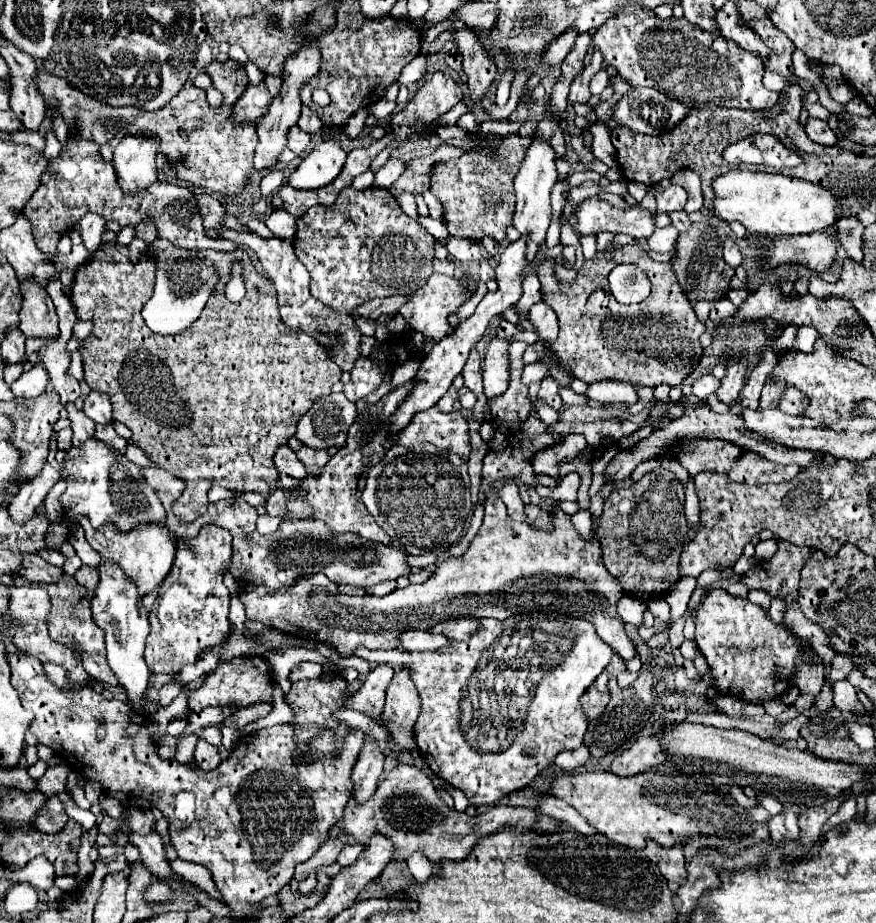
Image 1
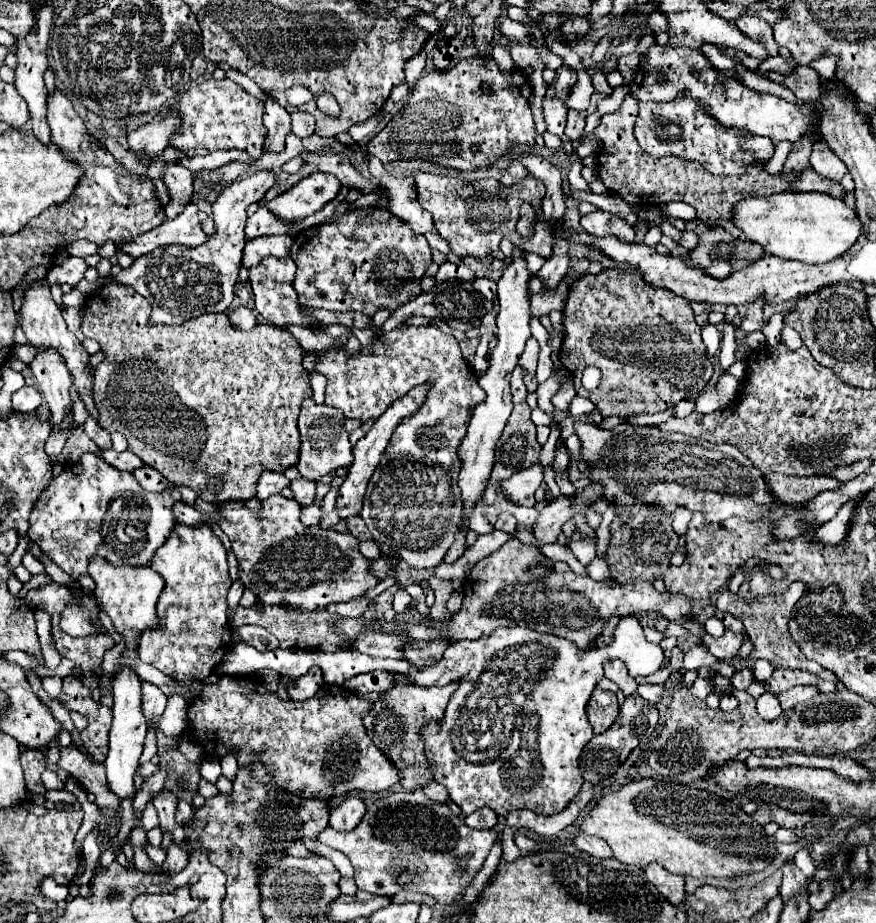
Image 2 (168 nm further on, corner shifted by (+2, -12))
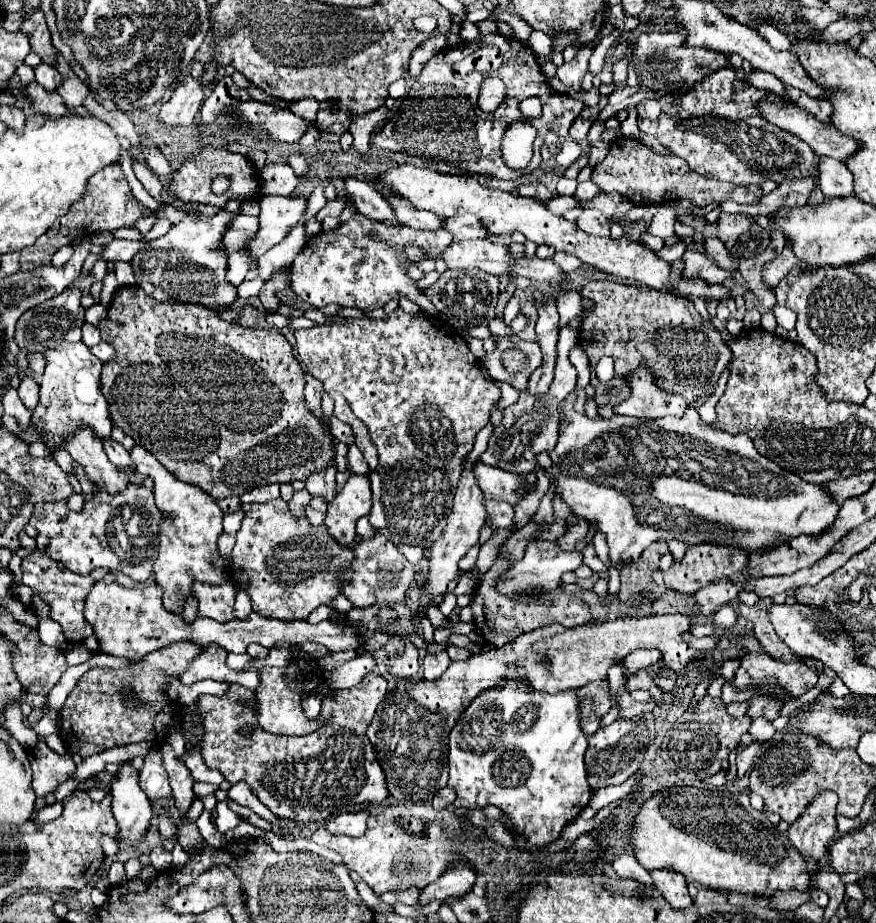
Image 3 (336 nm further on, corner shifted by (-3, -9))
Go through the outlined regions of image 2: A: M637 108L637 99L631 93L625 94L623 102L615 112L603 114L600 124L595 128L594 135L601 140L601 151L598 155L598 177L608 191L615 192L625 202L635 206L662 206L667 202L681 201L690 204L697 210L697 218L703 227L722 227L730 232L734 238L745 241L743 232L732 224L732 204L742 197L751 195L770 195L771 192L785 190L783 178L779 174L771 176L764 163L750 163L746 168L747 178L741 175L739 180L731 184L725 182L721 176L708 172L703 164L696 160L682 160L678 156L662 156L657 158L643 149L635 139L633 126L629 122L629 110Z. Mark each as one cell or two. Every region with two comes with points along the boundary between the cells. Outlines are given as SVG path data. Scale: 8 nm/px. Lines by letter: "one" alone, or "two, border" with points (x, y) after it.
A: one

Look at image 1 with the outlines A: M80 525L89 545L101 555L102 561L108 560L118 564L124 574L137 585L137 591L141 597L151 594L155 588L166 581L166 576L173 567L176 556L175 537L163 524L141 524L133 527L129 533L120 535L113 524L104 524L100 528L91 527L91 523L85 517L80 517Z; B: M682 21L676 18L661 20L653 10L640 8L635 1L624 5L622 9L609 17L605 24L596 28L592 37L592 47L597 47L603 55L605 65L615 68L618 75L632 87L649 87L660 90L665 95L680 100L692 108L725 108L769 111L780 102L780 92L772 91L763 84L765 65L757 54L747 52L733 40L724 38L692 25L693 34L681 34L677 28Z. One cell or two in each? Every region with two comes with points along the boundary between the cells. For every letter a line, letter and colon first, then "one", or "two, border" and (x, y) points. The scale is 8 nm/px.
A: one
B: one

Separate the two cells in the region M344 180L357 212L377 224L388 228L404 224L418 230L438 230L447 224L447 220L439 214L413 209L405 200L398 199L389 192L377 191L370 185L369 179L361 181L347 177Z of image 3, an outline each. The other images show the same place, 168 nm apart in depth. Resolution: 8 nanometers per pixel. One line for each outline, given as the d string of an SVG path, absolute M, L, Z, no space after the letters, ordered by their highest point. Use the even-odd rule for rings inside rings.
M347 177L344 180L348 193L351 194L351 201L361 215L377 224L388 226L388 228L397 228L403 224L399 218L396 218L391 202L387 201L383 192L377 191L370 185L369 179L361 181L357 178Z
M383 192L383 196L391 202L396 218L399 218L400 222L408 227L418 230L438 230L447 224L447 220L439 214L413 209L412 205L406 203L405 200L398 199L389 192Z

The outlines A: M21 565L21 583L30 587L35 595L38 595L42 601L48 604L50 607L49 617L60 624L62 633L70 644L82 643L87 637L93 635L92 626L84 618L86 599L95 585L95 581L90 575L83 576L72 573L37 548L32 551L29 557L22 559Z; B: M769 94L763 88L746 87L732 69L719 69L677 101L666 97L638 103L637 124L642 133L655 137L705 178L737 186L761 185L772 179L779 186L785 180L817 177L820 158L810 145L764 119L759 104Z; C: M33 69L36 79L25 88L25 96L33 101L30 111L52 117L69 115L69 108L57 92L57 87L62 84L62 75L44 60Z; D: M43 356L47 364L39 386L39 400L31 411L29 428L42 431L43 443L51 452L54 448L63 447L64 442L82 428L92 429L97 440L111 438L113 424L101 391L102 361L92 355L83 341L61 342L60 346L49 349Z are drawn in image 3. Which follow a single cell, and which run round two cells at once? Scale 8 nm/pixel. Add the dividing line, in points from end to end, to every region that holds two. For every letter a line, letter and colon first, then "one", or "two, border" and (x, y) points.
A: one
B: one
C: two, border (34, 81), (37, 81), (47, 90), (56, 90)
D: one

